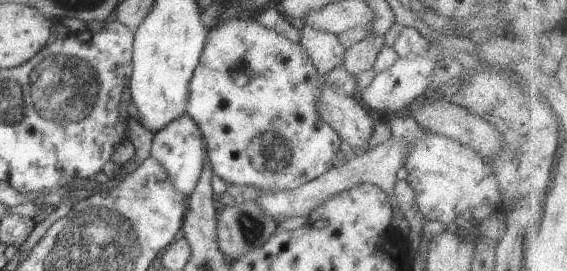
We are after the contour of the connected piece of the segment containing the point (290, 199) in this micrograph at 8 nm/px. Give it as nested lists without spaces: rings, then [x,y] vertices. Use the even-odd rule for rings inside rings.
[[[390,139],[384,143],[381,143],[369,151],[362,153],[361,155],[352,155],[349,160],[344,164],[334,165],[332,168],[327,170],[325,173],[322,173],[319,177],[312,179],[310,182],[307,182],[305,185],[302,185],[298,188],[284,189],[275,191],[275,193],[268,194],[266,196],[261,196],[257,198],[257,205],[265,211],[265,215],[269,215],[271,219],[287,219],[290,217],[308,217],[309,213],[315,209],[318,205],[321,205],[324,201],[327,201],[333,195],[347,191],[355,185],[361,185],[361,183],[369,183],[376,185],[383,189],[387,195],[393,196],[394,191],[393,187],[396,181],[397,171],[405,165],[405,157],[409,153],[409,145],[413,143],[407,143],[407,141],[401,141],[401,139]]]

